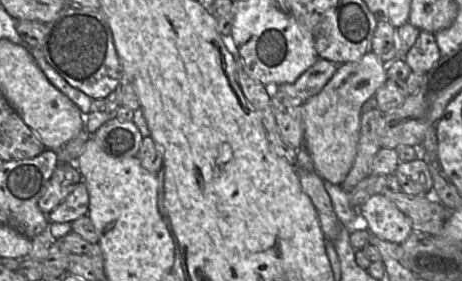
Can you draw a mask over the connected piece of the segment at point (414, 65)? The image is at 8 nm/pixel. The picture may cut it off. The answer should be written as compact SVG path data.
M421 31L404 57L413 72L427 72L440 59L441 53L434 33Z

